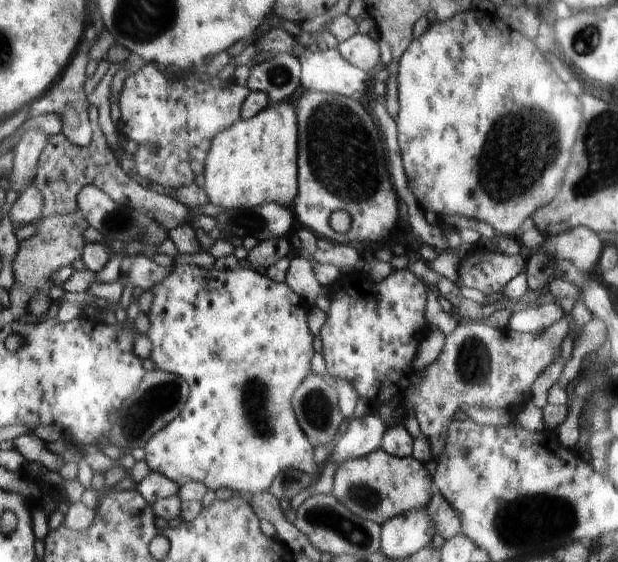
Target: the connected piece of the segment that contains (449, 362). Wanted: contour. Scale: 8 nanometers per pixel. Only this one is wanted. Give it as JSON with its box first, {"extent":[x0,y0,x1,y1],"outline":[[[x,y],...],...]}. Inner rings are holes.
{"extent":[402,318,569,459],"outline":[[[565,318],[536,335],[517,333],[509,327],[496,329],[485,325],[481,319],[469,324],[464,321],[460,322],[460,325],[446,336],[443,351],[438,358],[426,367],[419,388],[410,390],[402,399],[407,401],[407,405],[411,404],[415,407],[415,417],[420,425],[420,433],[429,440],[433,459],[444,452],[448,439],[448,427],[453,420],[462,415],[465,407],[479,405],[479,407],[489,407],[489,409],[501,409],[501,407],[511,407],[511,405],[518,405],[518,407],[523,405],[527,401],[533,381],[543,373],[547,365],[551,365],[559,357],[561,341],[567,333],[569,333],[569,322]]]}

